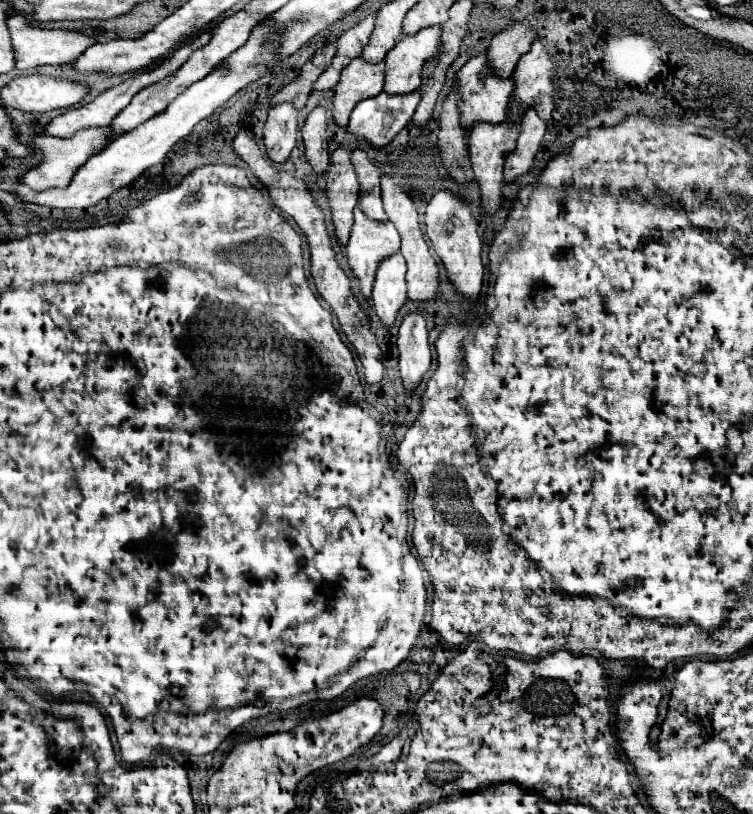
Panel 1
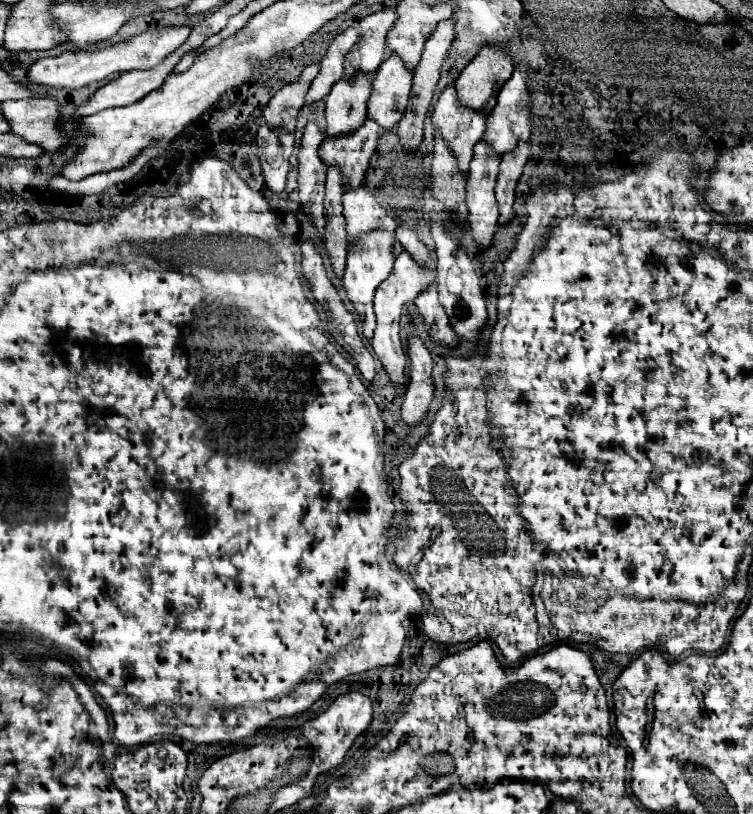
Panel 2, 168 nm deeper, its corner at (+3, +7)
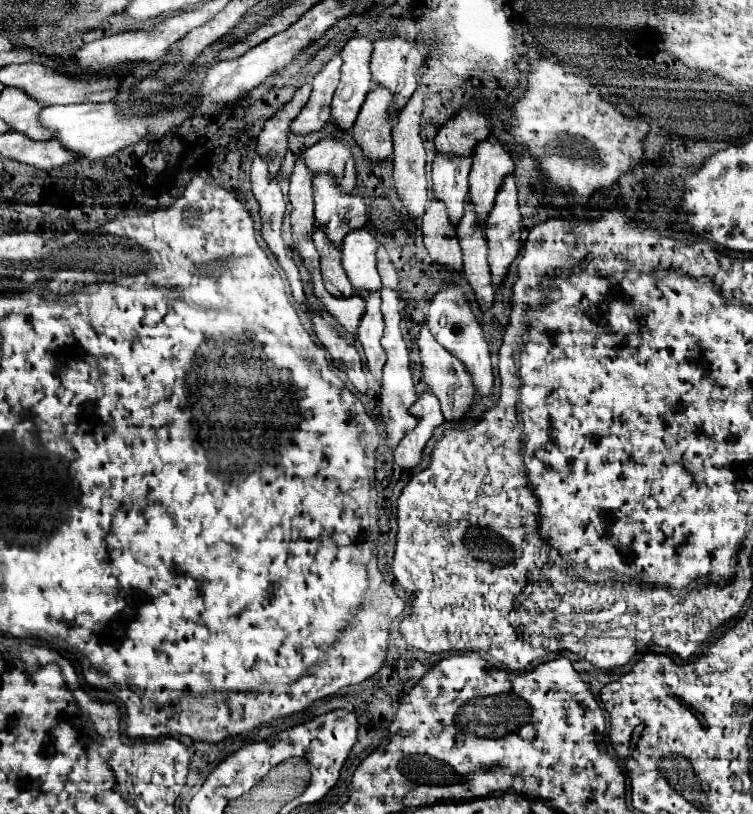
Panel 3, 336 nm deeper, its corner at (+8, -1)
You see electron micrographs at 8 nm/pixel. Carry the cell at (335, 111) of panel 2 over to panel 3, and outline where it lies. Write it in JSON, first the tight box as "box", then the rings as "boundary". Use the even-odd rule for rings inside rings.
{"box":[303,124,355,192],"boundary":[[[337,124],[331,136],[325,136],[311,148],[303,152],[303,158],[311,172],[331,172],[345,192],[351,192],[355,186],[355,158],[347,136],[353,136],[353,128],[339,128]]]}

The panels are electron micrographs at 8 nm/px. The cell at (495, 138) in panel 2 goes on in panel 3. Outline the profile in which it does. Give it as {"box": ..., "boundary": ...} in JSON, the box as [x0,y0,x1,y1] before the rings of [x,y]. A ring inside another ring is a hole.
{"box":[469,134,515,220],"boundary":[[[491,134],[479,142],[473,152],[473,168],[469,174],[469,196],[475,200],[475,212],[479,220],[485,220],[491,212],[497,188],[503,176],[511,174],[515,162],[503,144]]]}

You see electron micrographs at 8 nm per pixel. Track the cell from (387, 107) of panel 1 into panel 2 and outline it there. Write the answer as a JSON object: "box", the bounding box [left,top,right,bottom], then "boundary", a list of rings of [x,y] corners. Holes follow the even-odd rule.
{"box":[320,118,382,188],"boundary":[[[368,118],[356,132],[336,140],[326,138],[322,142],[320,160],[326,166],[340,168],[346,188],[358,188],[364,184],[364,174],[368,170],[370,156],[374,154],[378,132],[382,132],[382,128]]]}

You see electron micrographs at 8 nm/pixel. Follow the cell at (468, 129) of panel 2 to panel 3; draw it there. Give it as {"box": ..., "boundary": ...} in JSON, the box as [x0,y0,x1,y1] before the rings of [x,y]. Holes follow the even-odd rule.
{"box":[433,152,471,224],"boundary":[[[437,152],[433,160],[433,184],[435,196],[447,204],[449,218],[453,224],[463,216],[463,202],[467,200],[469,184],[467,176],[471,170],[471,156],[447,156]]]}

